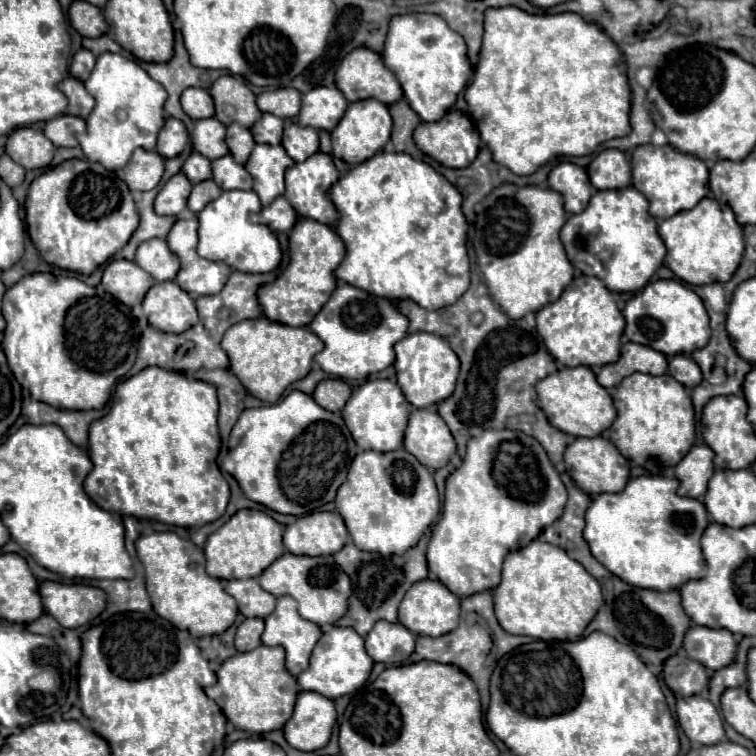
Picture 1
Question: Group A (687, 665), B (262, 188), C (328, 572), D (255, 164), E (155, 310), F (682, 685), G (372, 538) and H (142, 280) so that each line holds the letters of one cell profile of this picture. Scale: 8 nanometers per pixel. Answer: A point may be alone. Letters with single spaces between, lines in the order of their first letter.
A F
B D
C
E
G
H

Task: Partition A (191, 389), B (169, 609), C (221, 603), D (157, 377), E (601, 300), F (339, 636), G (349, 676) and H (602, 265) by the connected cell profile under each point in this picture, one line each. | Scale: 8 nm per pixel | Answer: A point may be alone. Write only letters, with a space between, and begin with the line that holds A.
A D
B C
E
F G
H

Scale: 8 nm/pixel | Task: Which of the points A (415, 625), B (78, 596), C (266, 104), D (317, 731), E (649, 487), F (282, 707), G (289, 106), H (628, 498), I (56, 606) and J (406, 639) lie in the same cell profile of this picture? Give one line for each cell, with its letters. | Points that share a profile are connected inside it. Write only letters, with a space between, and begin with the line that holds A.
A
B I
C G
D
E H
F
J

